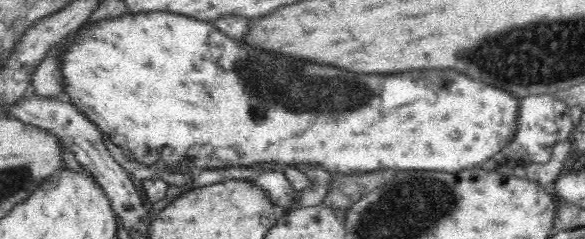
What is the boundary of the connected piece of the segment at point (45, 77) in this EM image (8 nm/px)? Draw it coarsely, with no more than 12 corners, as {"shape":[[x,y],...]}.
{"shape":[[78,30],[45,55],[28,90],[39,98],[69,102],[62,85],[60,55]]}

